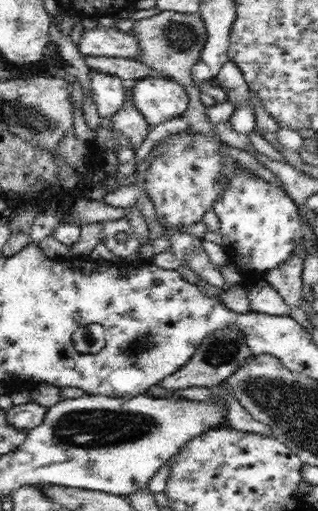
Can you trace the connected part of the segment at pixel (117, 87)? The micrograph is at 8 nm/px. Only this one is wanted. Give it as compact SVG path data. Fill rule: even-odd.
M95 68L89 70L93 104L102 117L110 119L124 101L123 80L113 74L100 72Z

